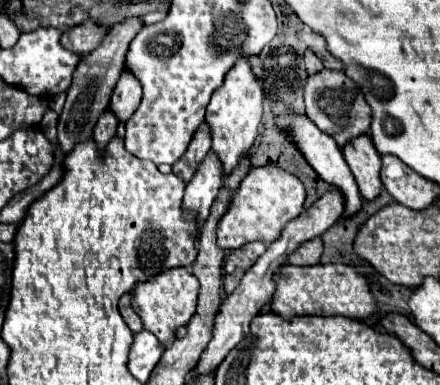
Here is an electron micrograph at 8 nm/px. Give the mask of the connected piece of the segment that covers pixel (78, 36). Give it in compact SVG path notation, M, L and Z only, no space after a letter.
M83 21L83 25L75 25L75 29L67 29L67 33L63 33L61 37L61 43L65 49L73 53L87 55L103 41L103 35L107 33L109 29L103 29L103 25L95 25L93 21Z

